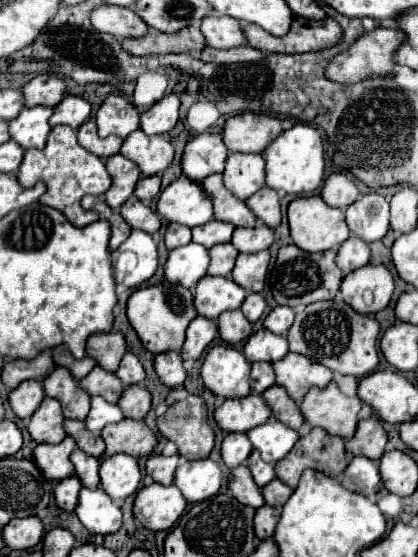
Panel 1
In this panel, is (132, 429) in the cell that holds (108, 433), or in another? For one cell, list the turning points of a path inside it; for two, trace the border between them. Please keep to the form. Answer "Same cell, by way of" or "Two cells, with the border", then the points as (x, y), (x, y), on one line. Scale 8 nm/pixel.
Same cell, by way of (107, 431)

